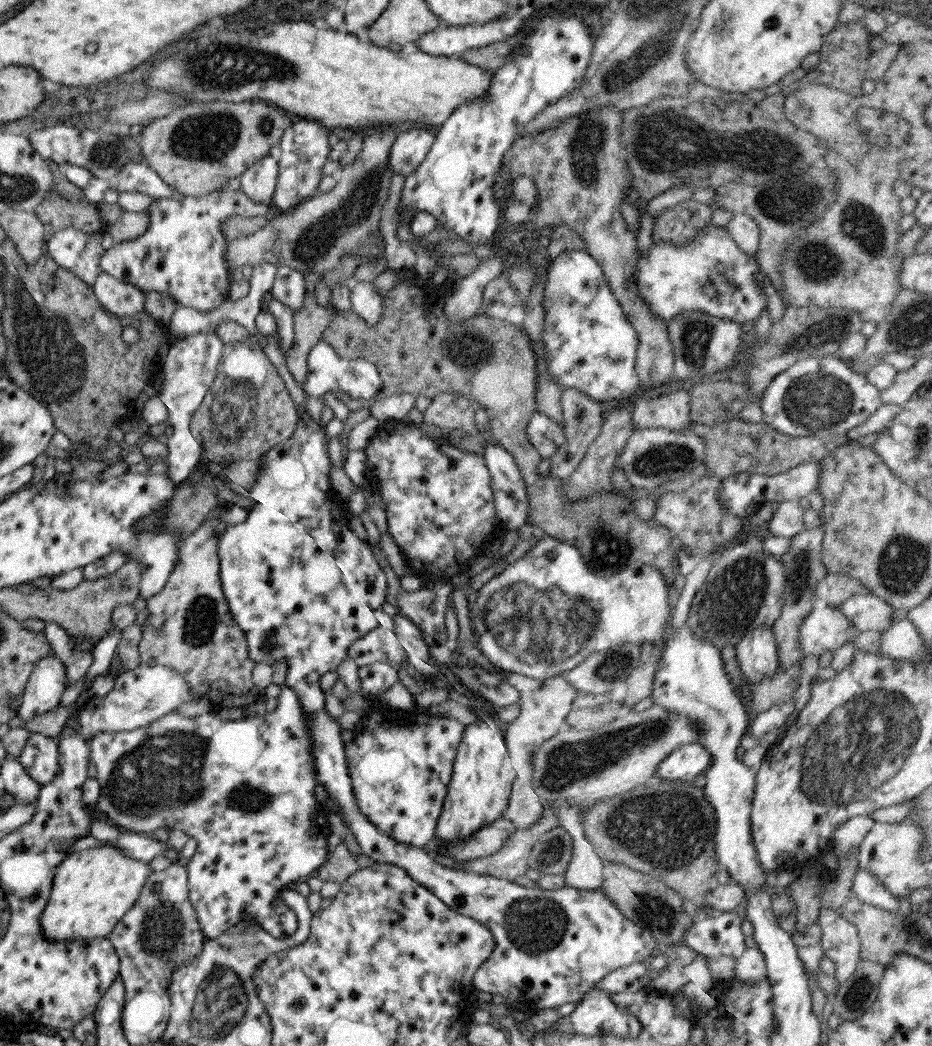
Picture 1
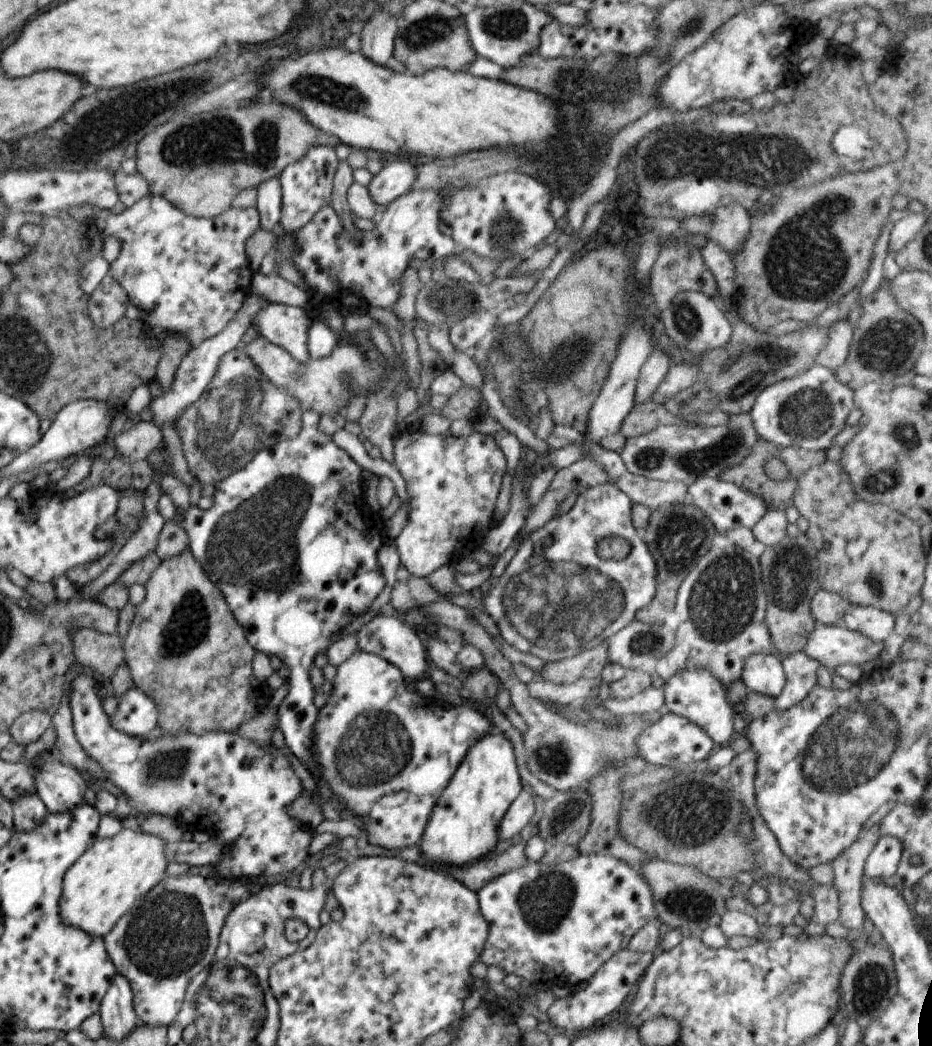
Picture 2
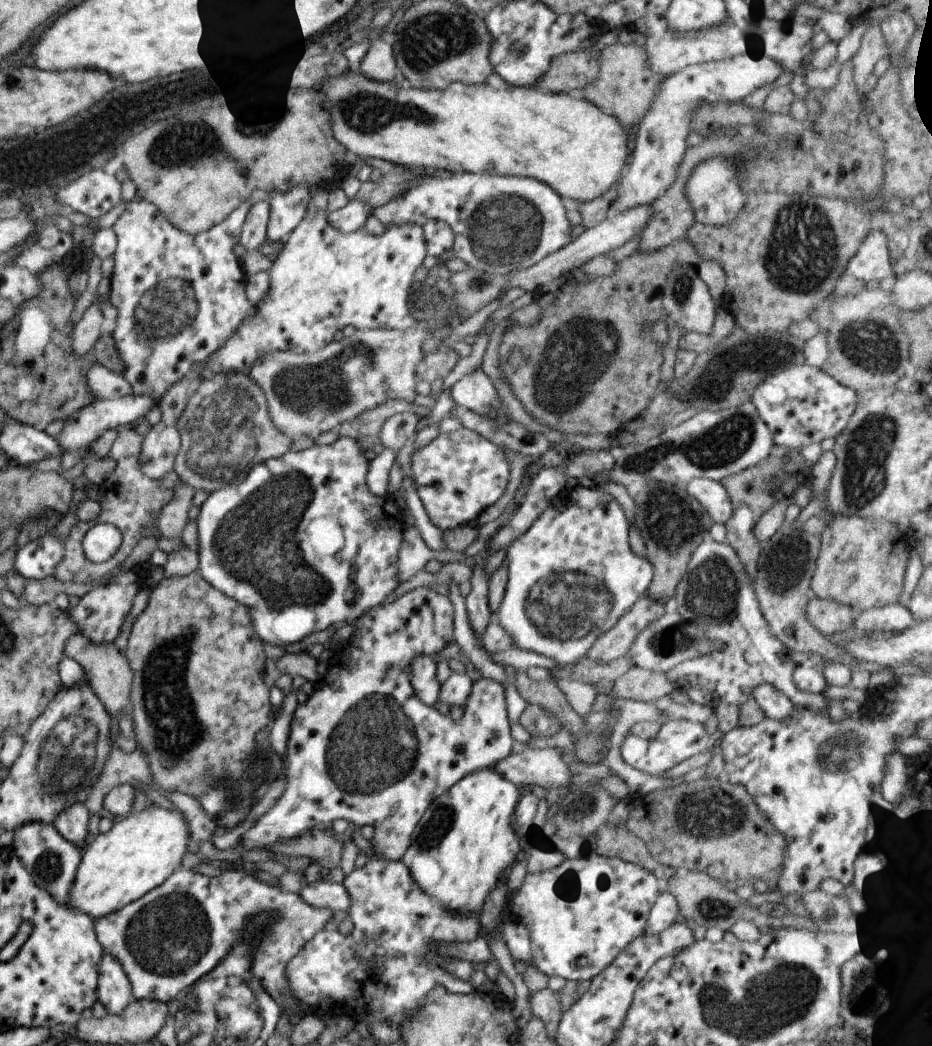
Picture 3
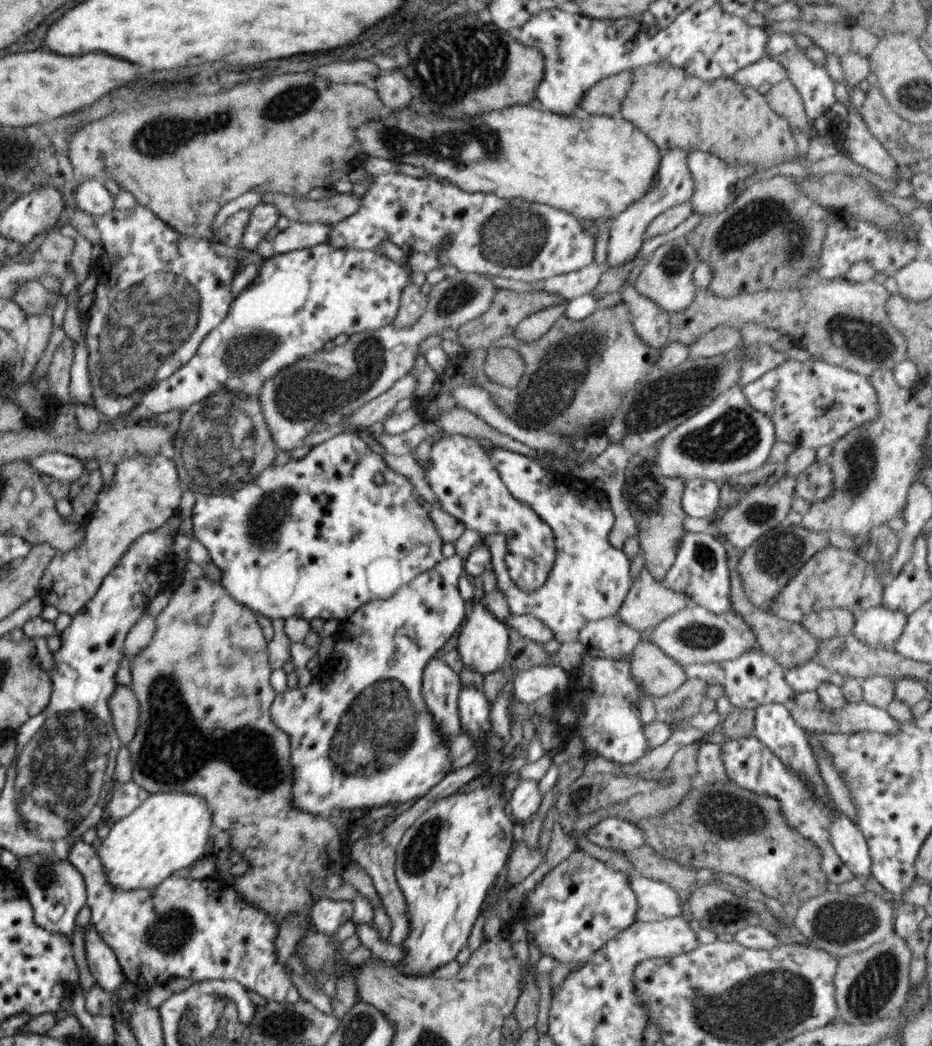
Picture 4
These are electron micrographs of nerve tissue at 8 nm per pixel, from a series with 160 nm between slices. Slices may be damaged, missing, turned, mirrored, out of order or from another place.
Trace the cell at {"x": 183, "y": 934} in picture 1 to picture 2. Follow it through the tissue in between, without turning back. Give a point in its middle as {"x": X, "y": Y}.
{"x": 172, "y": 935}

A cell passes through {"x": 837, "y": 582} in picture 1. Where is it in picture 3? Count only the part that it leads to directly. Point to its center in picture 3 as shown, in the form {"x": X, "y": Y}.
{"x": 828, "y": 617}

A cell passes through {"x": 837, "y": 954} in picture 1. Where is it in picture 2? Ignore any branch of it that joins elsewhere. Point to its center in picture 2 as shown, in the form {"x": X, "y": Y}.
{"x": 849, "y": 867}

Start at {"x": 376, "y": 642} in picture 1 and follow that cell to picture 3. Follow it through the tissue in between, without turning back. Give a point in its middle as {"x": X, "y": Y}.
{"x": 424, "y": 678}

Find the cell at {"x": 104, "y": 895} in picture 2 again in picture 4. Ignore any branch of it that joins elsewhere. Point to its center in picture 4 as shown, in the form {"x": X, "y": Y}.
{"x": 168, "y": 832}

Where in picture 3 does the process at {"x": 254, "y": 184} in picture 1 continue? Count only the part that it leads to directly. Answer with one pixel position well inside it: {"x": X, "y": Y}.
{"x": 253, "y": 238}

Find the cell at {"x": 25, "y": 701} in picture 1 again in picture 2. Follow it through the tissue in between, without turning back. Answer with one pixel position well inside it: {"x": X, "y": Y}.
{"x": 27, "y": 729}

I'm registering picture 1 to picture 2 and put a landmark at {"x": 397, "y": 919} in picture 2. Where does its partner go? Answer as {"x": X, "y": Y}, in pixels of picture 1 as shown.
{"x": 390, "y": 927}

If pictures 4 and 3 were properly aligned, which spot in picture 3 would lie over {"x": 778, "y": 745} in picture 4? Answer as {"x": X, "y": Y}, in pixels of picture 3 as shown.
{"x": 786, "y": 744}

